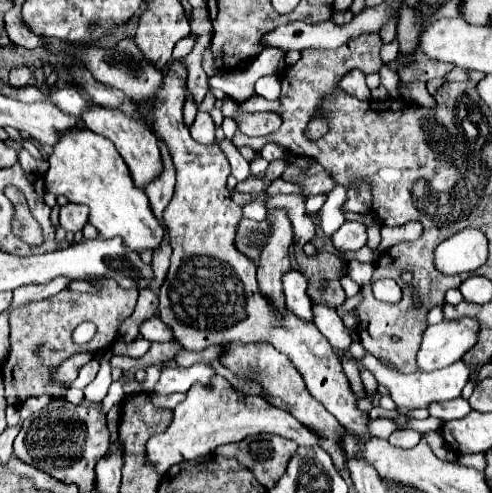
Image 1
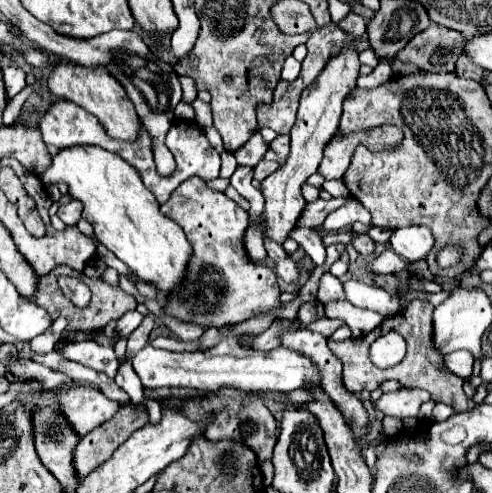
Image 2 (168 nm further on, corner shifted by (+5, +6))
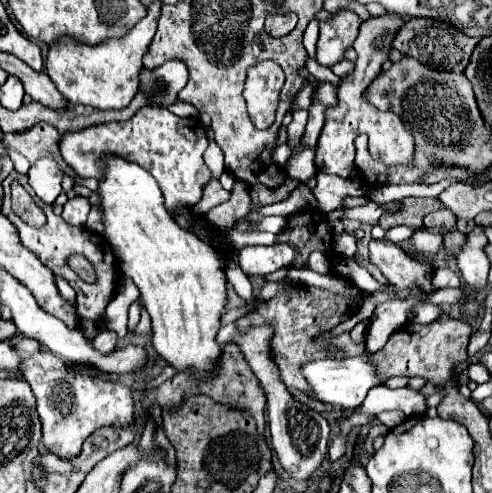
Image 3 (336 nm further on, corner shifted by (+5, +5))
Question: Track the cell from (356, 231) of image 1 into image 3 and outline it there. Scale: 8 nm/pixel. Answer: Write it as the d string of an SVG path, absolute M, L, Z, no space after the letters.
M370 240L370 262L376 264L382 274L388 278L390 284L404 290L424 290L434 292L436 286L432 284L434 266L430 262L418 260L404 252L398 244L388 240Z

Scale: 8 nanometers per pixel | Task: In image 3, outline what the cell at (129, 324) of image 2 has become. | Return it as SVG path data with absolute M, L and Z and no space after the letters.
M104 330L92 340L92 344L96 346L96 350L100 350L100 354L110 354L114 350L114 346L116 346L116 332Z

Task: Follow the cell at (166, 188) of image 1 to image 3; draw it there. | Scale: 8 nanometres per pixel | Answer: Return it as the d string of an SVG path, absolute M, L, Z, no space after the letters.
M174 58L164 62L156 70L142 70L140 72L140 90L148 96L152 104L170 106L178 100L178 92L188 82L188 68L182 60Z

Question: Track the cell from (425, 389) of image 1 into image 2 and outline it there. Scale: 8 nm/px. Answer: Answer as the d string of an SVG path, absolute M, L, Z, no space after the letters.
M466 349L448 353L448 355L442 357L442 361L444 361L444 367L446 367L450 373L454 373L454 375L458 375L458 377L462 377L462 379L468 379L468 377L472 375L474 355L468 353Z

